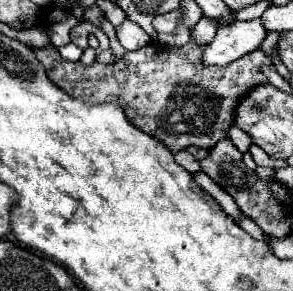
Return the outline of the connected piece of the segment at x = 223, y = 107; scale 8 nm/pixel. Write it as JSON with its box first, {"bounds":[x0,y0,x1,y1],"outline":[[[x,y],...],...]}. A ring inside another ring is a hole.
{"bounds":[29,42,273,152],"outline":[[[151,42],[135,52],[127,52],[123,60],[113,64],[93,62],[91,66],[61,58],[53,44],[29,48],[35,52],[57,88],[89,104],[119,104],[135,128],[163,142],[171,152],[185,150],[187,146],[213,148],[225,138],[233,126],[231,120],[235,120],[235,104],[239,104],[239,96],[247,96],[255,84],[267,84],[261,68],[273,66],[273,60],[263,50],[249,52],[227,66],[205,66],[203,62],[197,62],[197,52],[203,56],[203,48],[195,48],[193,42],[181,48]]]}

